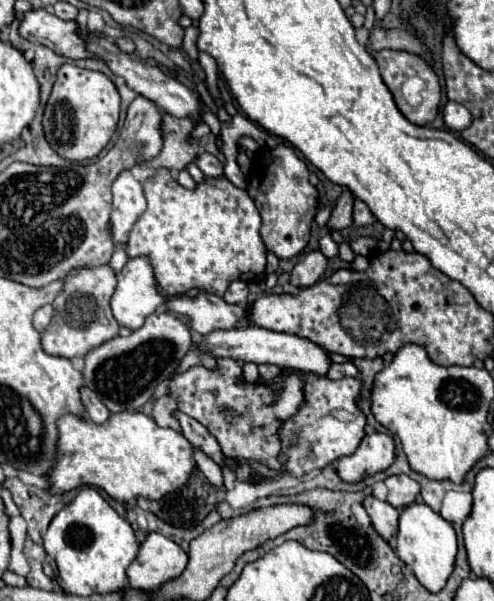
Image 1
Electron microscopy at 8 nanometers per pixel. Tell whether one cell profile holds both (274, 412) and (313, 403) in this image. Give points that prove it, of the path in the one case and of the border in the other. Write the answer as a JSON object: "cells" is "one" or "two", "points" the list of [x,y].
{"cells":"two","points":[[280,439],[278,436],[280,422],[294,416],[304,401],[302,390],[304,382],[300,378]]}

